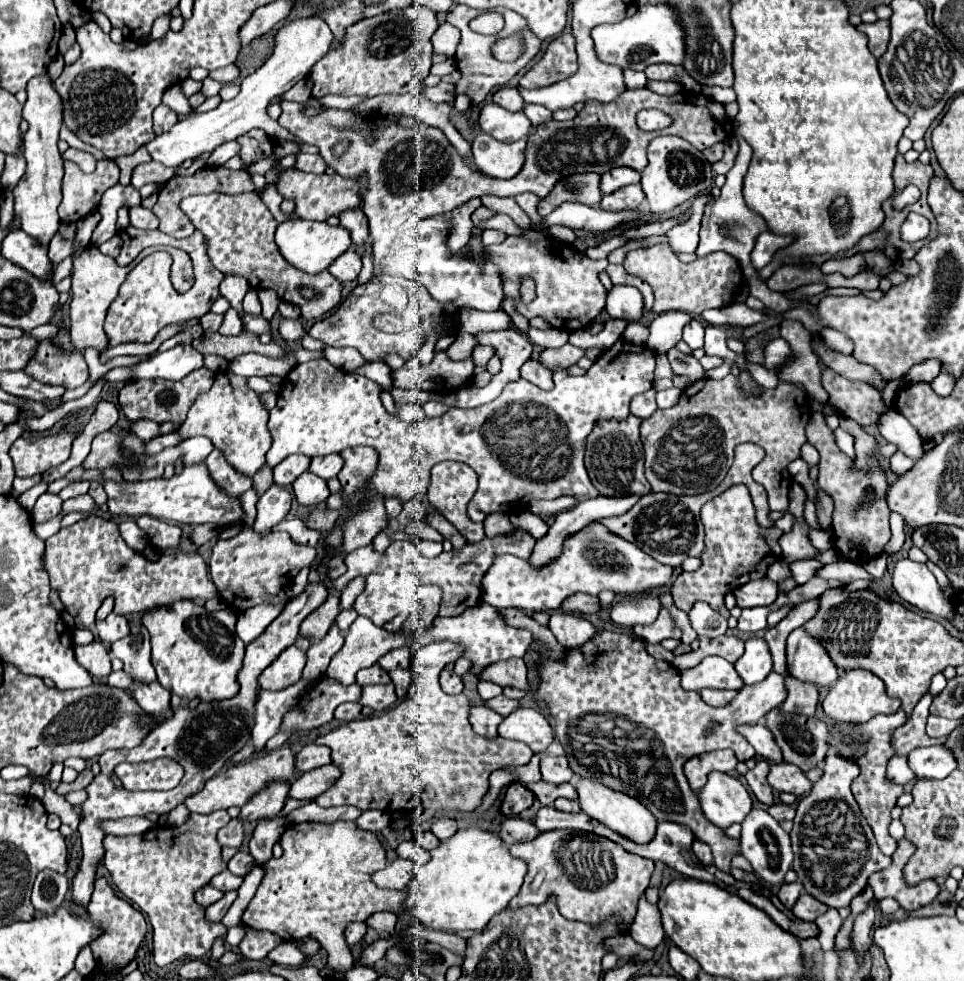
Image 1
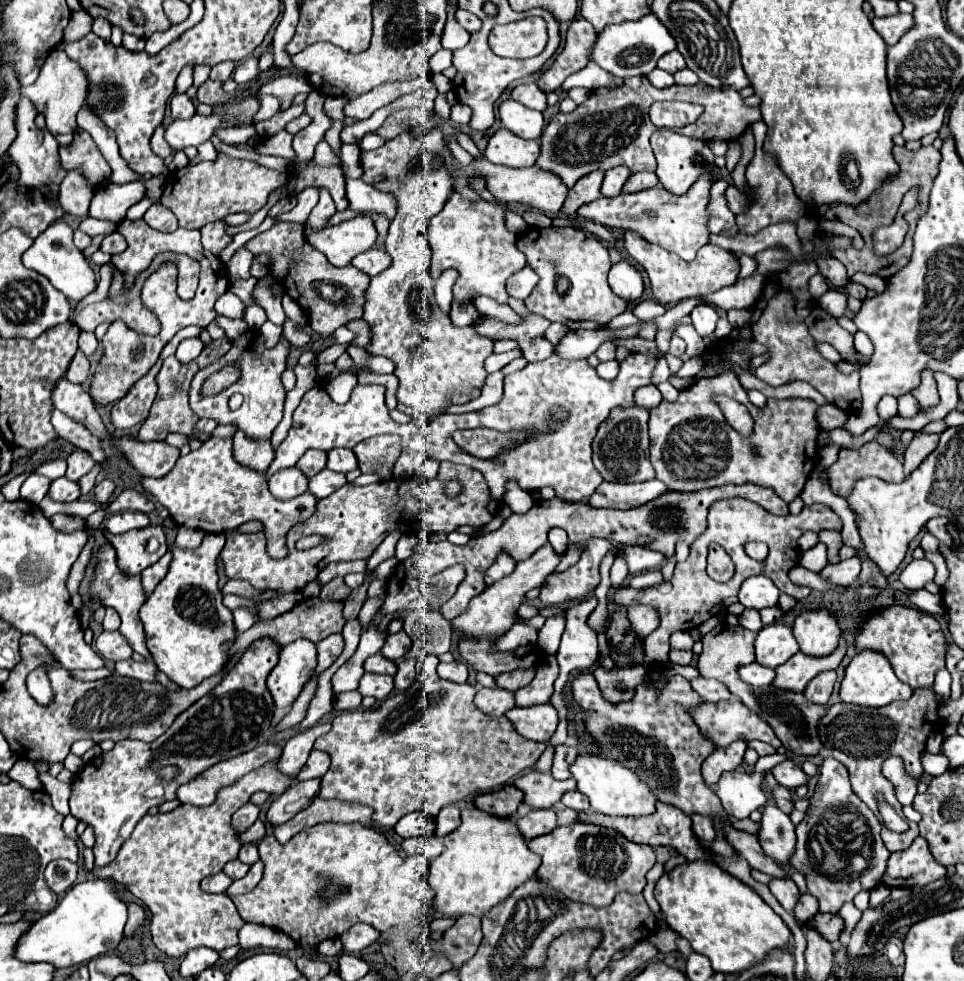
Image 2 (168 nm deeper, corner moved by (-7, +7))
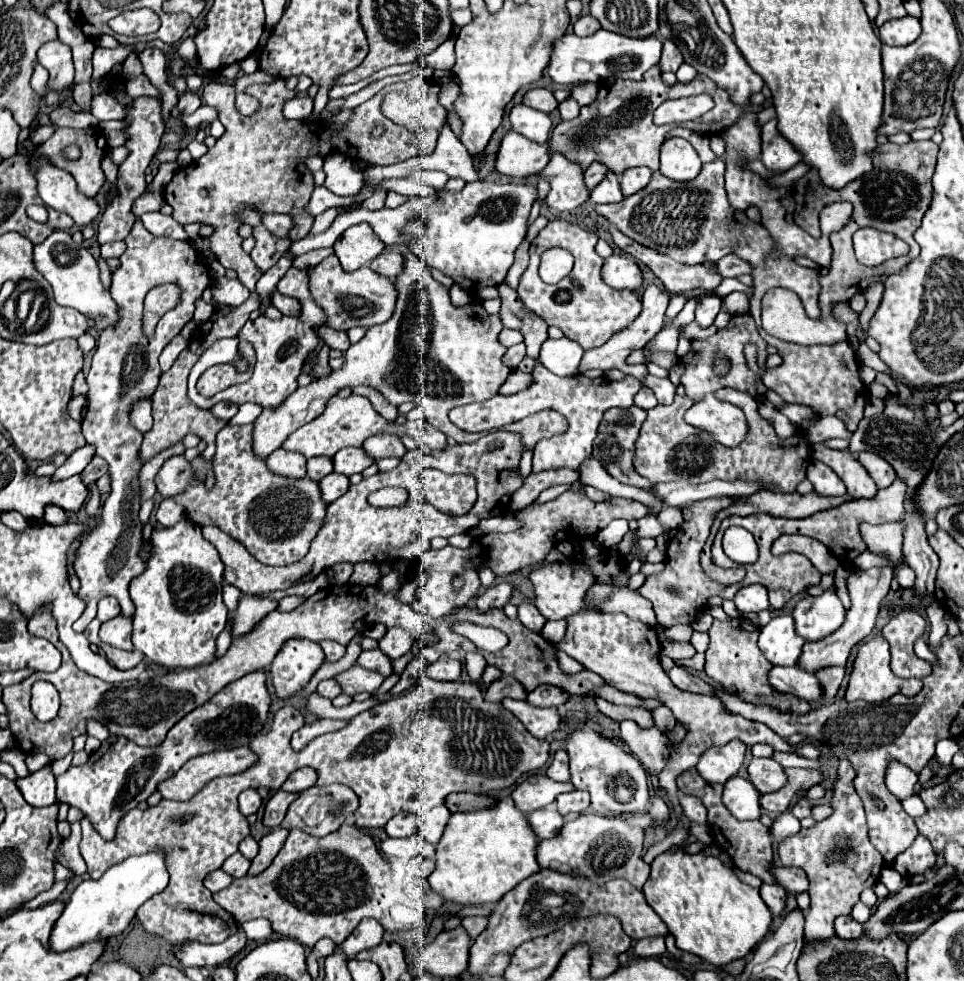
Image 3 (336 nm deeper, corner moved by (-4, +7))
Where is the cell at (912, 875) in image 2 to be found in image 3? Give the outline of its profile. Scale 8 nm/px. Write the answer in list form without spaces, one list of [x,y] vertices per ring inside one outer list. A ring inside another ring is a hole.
[[[918,836],[908,850],[896,856],[892,862],[892,870],[900,872],[902,878],[912,878],[916,874],[926,874],[936,864],[936,854],[930,846],[930,840],[924,836]]]

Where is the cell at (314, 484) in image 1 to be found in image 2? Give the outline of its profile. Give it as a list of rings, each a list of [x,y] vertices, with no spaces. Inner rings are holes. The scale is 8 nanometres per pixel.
[[[325,468],[309,480],[309,492],[313,492],[317,498],[327,498],[329,494],[333,494],[335,490],[339,490],[345,484],[347,484],[345,474],[331,472]]]

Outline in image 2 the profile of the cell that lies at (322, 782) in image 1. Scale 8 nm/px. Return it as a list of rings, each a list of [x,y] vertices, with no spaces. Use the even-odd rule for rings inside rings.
[[[305,780],[293,784],[285,794],[273,800],[273,804],[267,810],[267,820],[273,826],[291,820],[297,812],[305,810],[313,802],[313,798],[319,794],[319,788],[321,780]]]

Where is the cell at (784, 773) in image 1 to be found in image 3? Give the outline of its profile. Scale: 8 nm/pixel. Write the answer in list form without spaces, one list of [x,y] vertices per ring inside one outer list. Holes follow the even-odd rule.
[[[754,758],[748,766],[748,774],[750,774],[750,782],[756,786],[760,794],[778,792],[788,782],[784,768],[772,758]]]

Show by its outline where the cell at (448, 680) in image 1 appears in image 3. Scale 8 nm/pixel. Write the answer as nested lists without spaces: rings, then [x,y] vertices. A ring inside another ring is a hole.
[[[442,654],[436,662],[426,668],[426,674],[434,680],[458,680],[462,674],[462,662]]]

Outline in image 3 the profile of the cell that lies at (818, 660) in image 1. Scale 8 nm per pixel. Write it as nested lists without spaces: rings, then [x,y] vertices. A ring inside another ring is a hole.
[[[834,588],[826,590],[818,598],[804,598],[796,604],[792,616],[796,622],[796,632],[806,642],[818,642],[838,630],[844,622],[844,606],[834,594]]]

